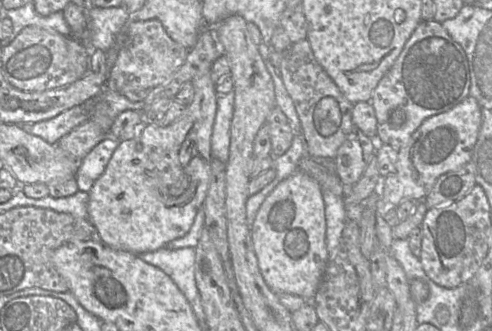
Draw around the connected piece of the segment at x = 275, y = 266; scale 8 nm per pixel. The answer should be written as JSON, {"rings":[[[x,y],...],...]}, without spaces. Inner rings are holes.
{"rings":[[[301,171],[279,183],[261,204],[251,226],[251,238],[260,272],[272,291],[313,297],[329,260],[319,183]]]}

